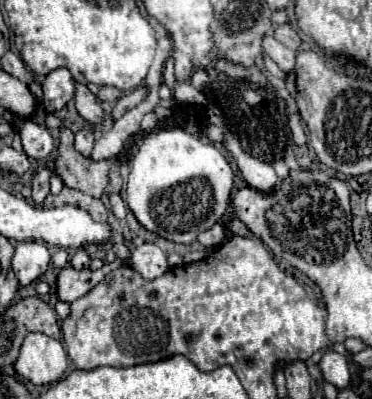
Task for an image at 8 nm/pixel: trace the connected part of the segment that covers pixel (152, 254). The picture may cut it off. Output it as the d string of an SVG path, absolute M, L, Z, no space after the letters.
M144 243L142 247L136 247L132 251L132 269L148 281L156 279L168 271L166 253L154 243Z

